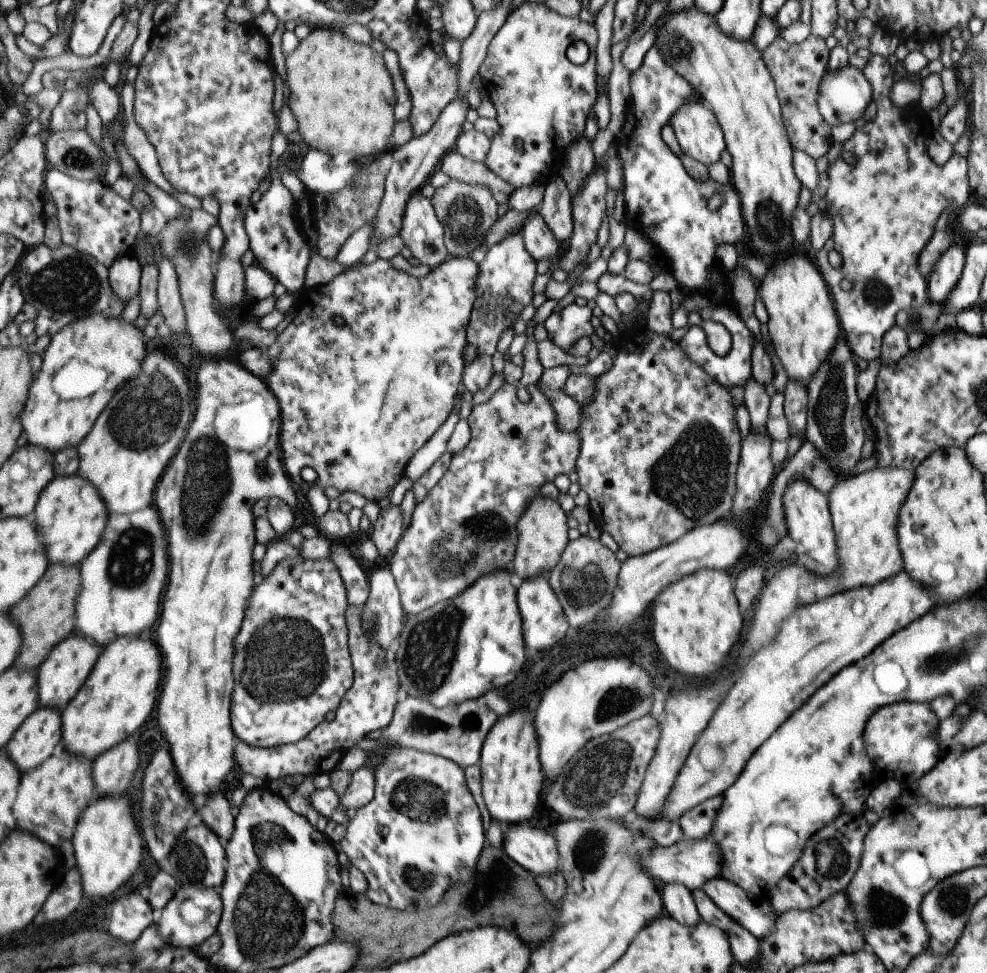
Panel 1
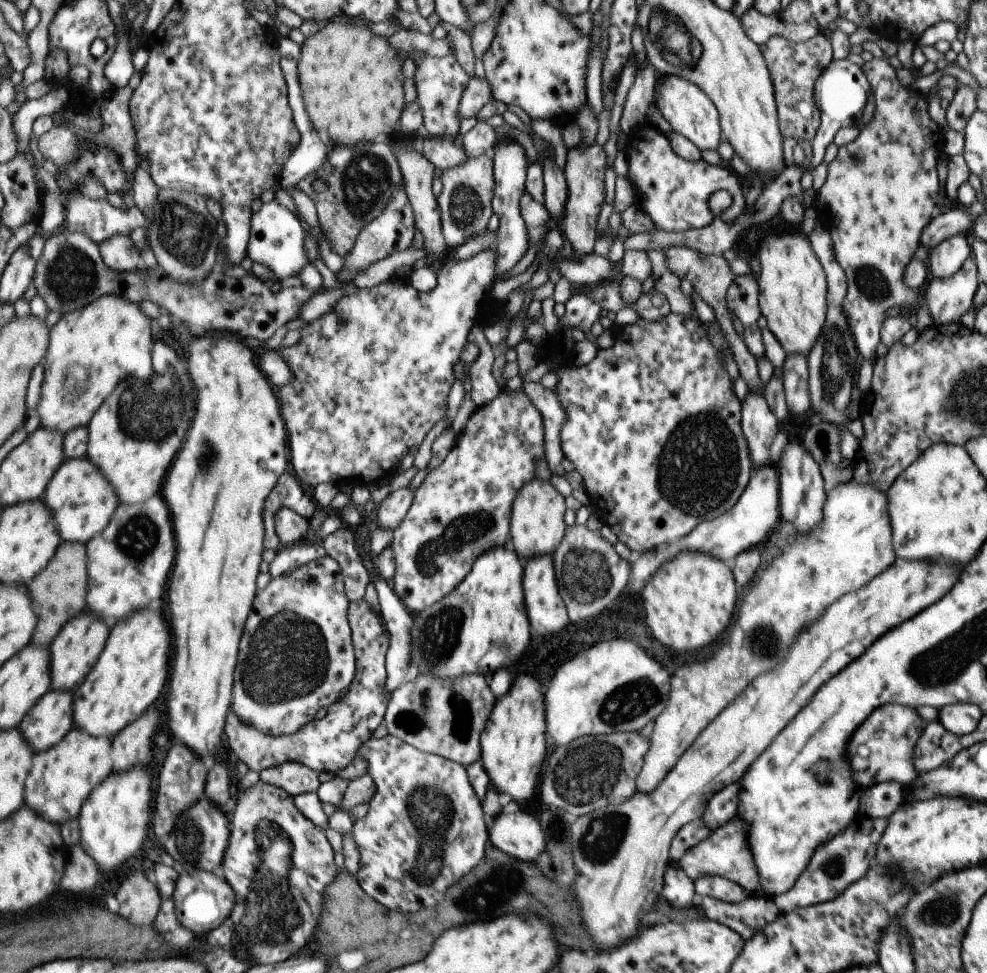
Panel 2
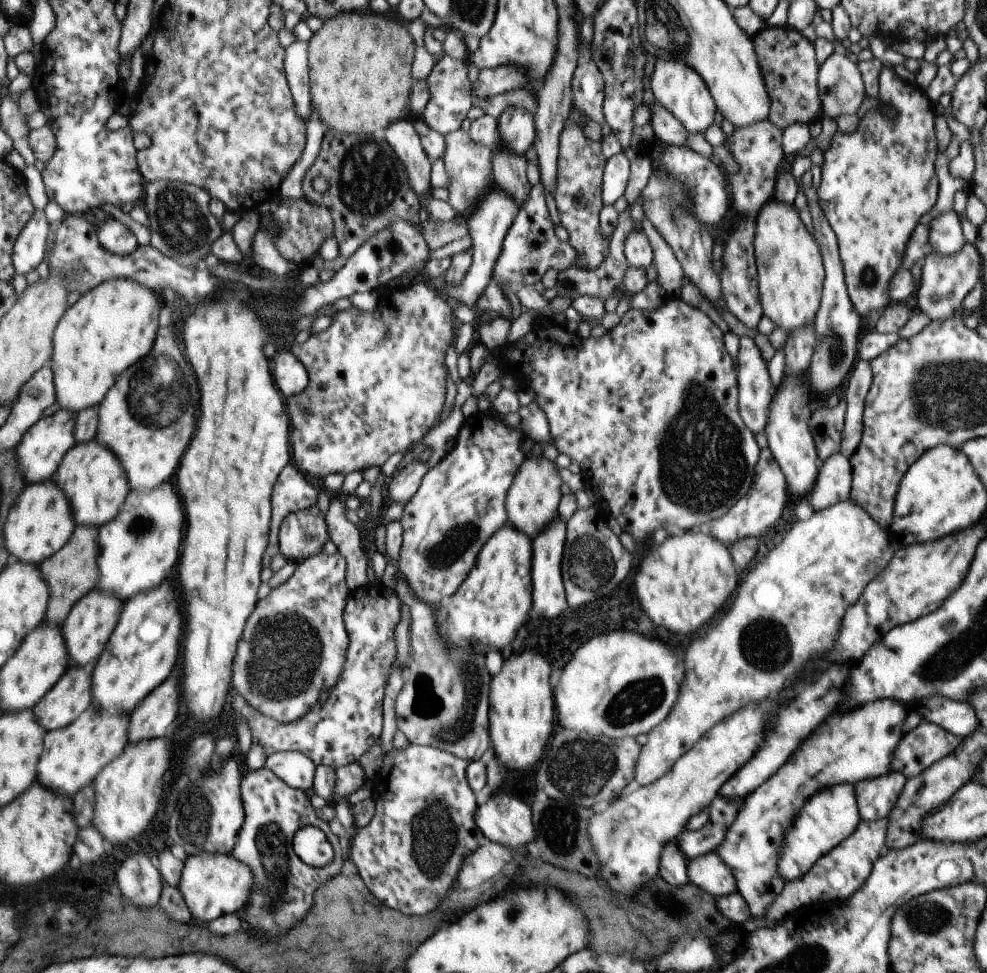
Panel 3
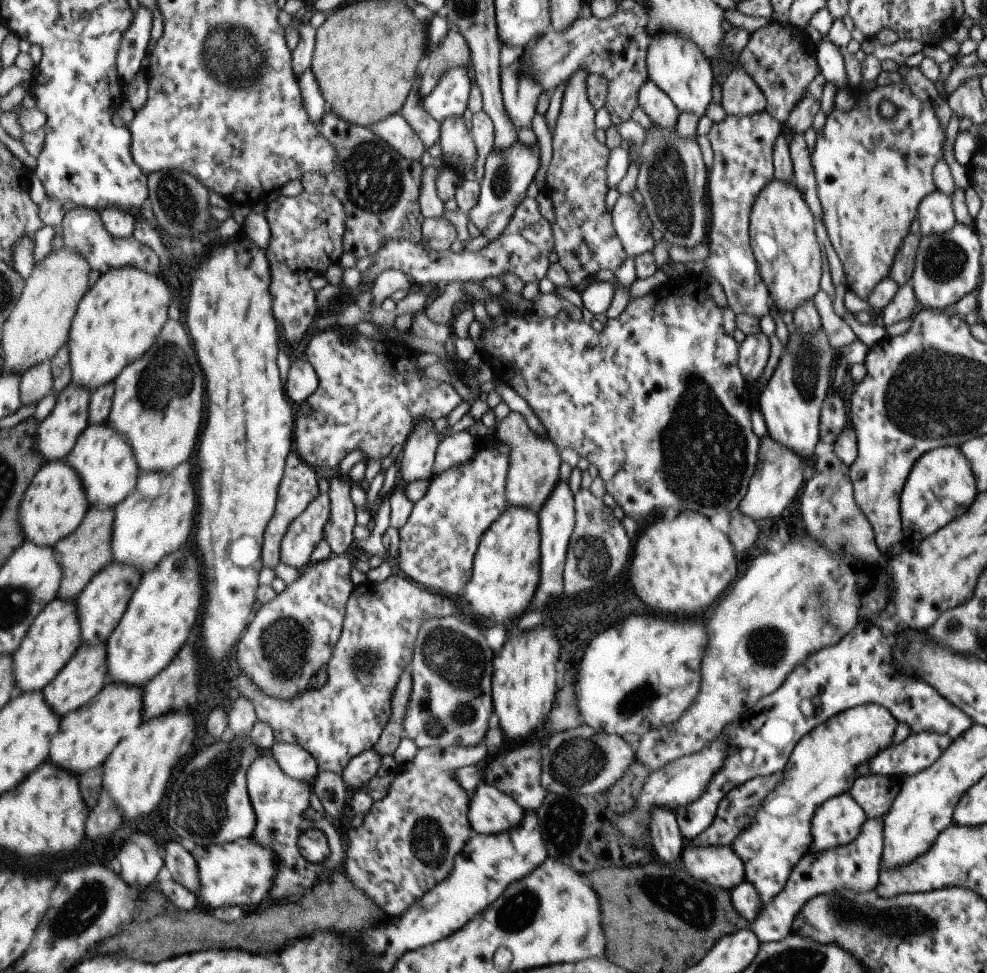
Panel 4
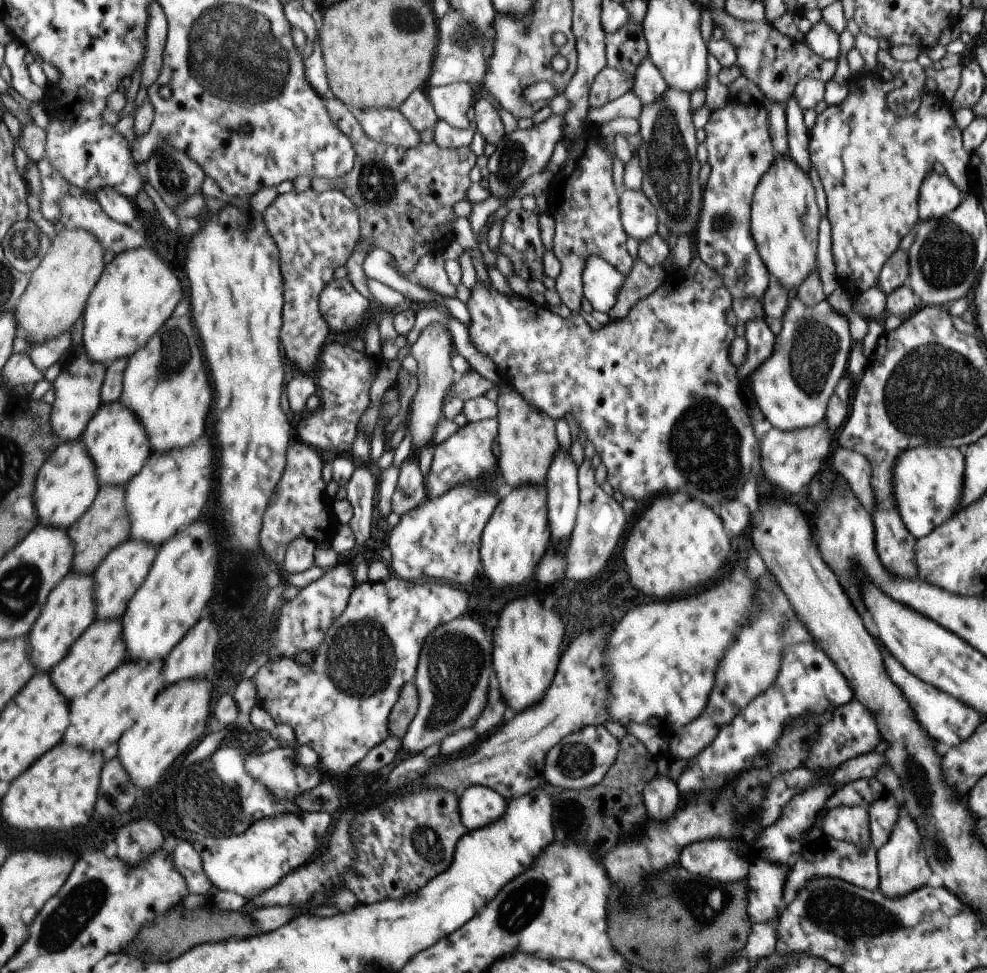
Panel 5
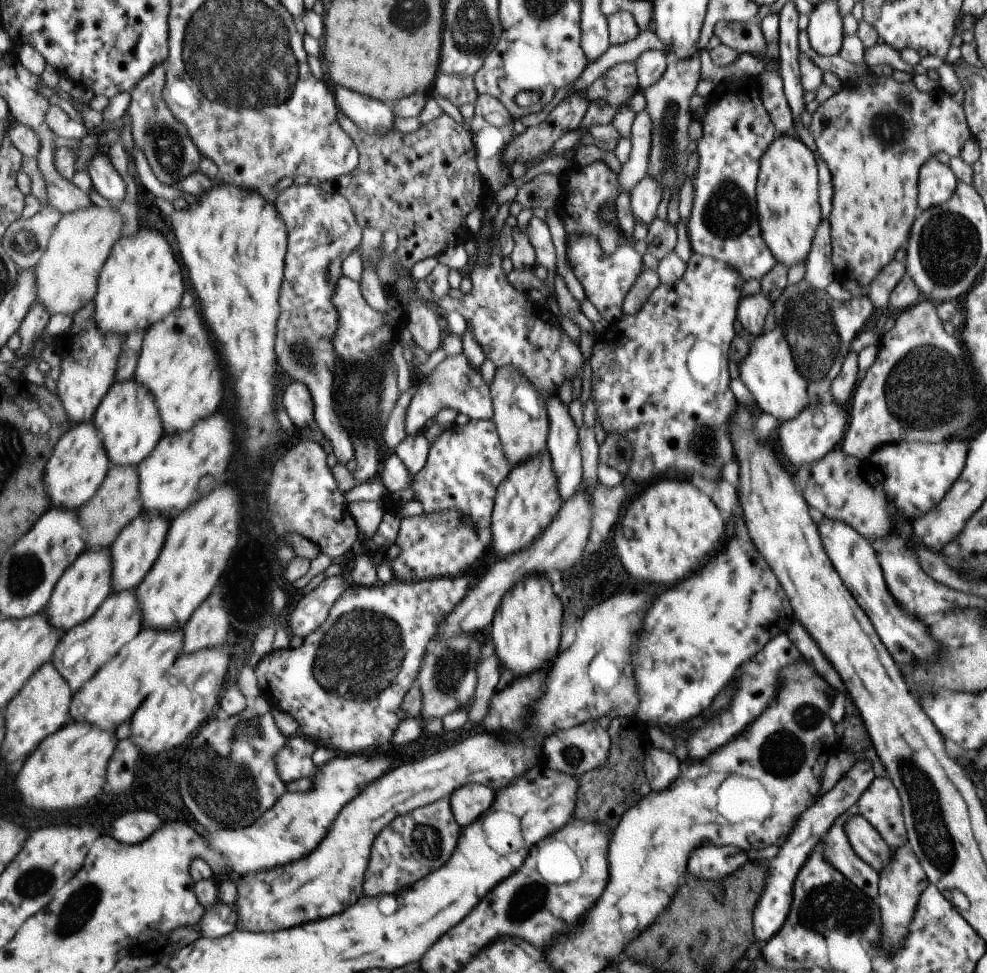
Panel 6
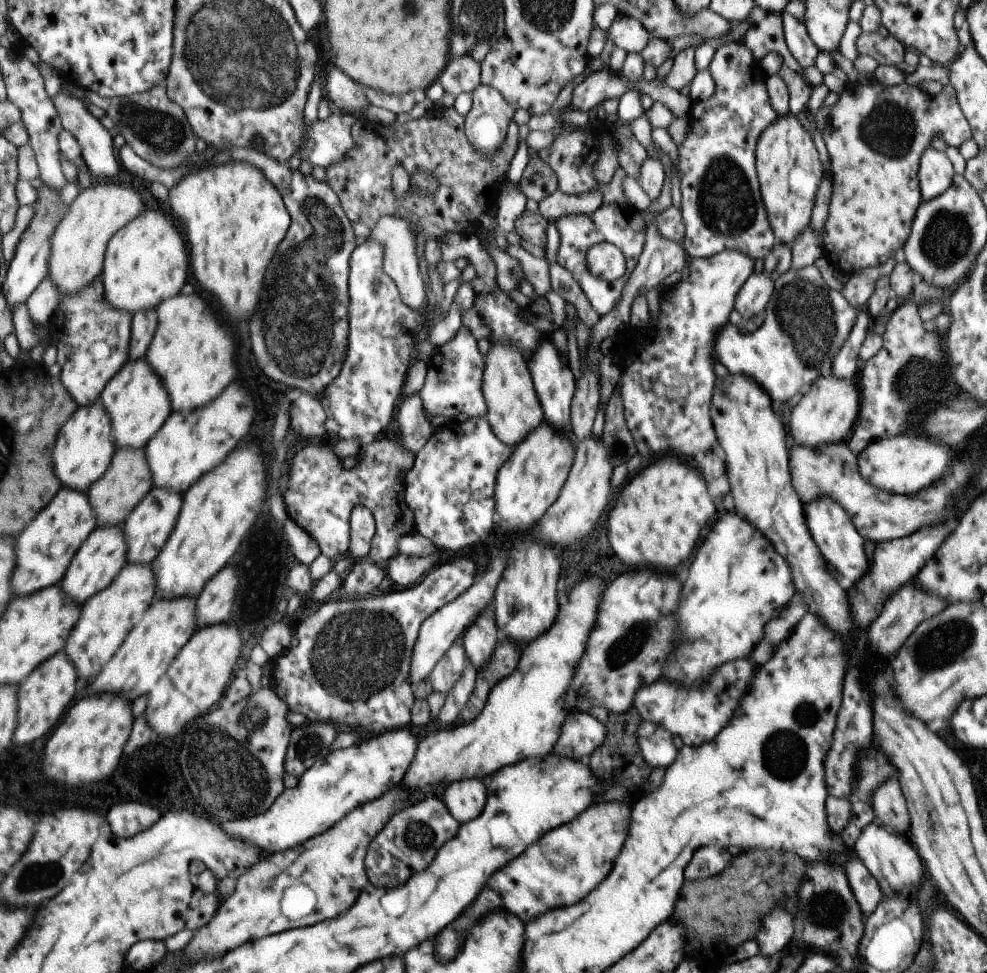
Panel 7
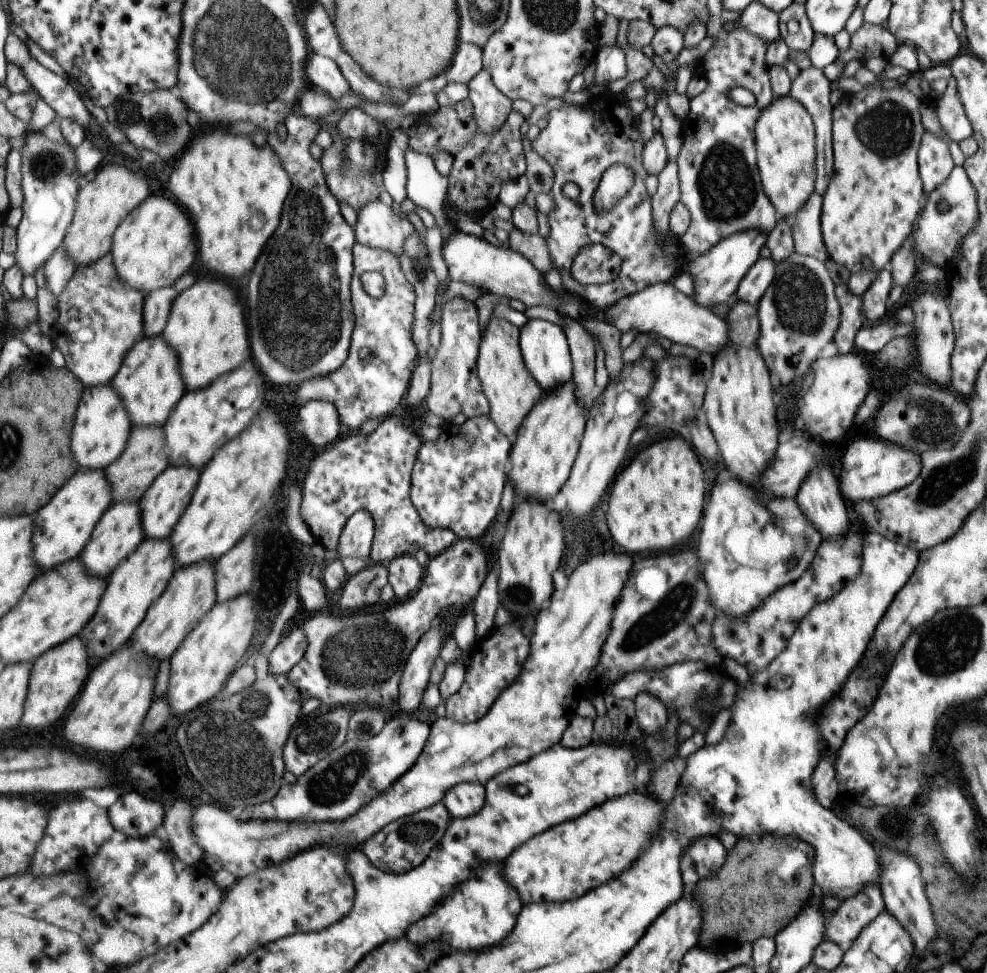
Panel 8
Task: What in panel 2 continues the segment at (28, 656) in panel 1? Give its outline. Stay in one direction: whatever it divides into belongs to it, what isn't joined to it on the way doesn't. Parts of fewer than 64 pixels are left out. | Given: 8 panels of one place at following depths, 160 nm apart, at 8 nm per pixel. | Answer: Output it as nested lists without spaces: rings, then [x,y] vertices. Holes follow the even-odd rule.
[[[62,542],[53,560],[46,569],[38,574],[29,584],[30,595],[34,598],[34,609],[38,613],[38,628],[35,631],[33,644],[50,647],[61,632],[61,628],[77,618],[85,608],[88,609],[89,594],[88,550],[77,542]],[[69,610],[69,612],[65,612]],[[73,610],[73,612],[71,612]]]

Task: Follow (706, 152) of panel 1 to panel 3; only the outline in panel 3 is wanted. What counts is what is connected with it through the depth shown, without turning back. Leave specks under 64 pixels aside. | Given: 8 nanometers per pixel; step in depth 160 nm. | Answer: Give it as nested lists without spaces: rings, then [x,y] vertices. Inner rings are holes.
[[[655,59],[649,75],[649,84],[655,102],[667,109],[687,133],[701,133],[714,122],[716,106],[703,79],[685,63],[677,59]]]

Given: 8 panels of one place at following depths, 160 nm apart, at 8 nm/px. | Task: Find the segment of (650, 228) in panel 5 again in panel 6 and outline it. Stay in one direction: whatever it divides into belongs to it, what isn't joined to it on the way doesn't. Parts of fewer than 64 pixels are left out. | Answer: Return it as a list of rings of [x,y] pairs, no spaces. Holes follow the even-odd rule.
[[[645,175],[629,192],[630,210],[635,220],[648,224],[655,218],[657,204],[661,202],[662,188],[654,178]]]

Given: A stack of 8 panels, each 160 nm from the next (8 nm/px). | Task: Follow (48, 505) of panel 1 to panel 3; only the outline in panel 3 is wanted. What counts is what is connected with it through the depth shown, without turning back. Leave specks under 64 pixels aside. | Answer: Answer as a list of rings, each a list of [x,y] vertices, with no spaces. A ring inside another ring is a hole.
[[[96,438],[89,442],[77,443],[66,454],[55,480],[70,498],[77,525],[101,527],[113,521],[132,491],[127,471],[119,455]]]

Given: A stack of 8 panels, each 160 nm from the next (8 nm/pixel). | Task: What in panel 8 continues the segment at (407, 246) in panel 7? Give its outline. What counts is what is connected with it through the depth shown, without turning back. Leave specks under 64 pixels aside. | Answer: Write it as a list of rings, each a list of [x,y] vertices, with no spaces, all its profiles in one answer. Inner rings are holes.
[[[381,200],[371,201],[358,210],[355,229],[359,243],[393,251],[399,258],[415,230],[407,217]]]

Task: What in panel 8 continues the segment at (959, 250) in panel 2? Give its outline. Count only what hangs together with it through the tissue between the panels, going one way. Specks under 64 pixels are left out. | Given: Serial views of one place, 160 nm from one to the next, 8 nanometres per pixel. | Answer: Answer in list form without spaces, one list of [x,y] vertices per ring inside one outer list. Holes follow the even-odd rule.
[[[924,130],[921,135],[916,161],[923,193],[929,194],[931,190],[939,186],[954,167],[947,147],[948,145],[932,132]]]

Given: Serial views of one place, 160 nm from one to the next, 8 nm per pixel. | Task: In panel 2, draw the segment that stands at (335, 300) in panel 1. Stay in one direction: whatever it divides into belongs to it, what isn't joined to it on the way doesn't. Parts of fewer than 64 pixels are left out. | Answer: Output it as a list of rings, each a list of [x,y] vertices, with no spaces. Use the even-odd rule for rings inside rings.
[[[493,245],[475,254],[471,257],[471,260],[454,262],[449,260],[445,264],[437,266],[437,288],[426,293],[419,292],[408,279],[400,277],[389,279],[372,289],[358,289],[352,295],[345,293],[343,298],[335,304],[334,310],[305,324],[301,330],[301,338],[297,343],[290,347],[281,348],[283,358],[295,373],[295,380],[277,389],[277,392],[279,392],[281,402],[283,402],[282,413],[286,419],[286,429],[290,430],[292,471],[301,482],[313,486],[314,489],[320,484],[327,483],[334,485],[337,489],[343,488],[343,486],[353,488],[354,486],[377,484],[384,478],[387,480],[387,478],[392,478],[401,472],[397,470],[399,460],[407,452],[421,446],[425,442],[427,434],[431,432],[431,428],[447,412],[449,390],[453,388],[453,382],[457,378],[453,366],[457,362],[461,362],[462,352],[470,340],[471,324],[473,324],[471,320],[478,318],[477,306],[479,306],[481,298],[485,296],[485,292],[492,287],[493,280],[496,279],[495,261],[497,261],[497,255]]]

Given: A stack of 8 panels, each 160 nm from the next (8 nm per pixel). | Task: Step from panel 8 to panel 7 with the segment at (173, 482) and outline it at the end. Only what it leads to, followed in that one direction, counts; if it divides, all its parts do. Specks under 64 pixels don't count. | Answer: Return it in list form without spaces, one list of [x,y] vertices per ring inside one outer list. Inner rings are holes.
[[[155,488],[151,494],[139,504],[139,510],[131,513],[125,522],[127,542],[129,544],[128,562],[139,564],[139,562],[153,562],[161,548],[167,544],[171,532],[178,524],[179,514],[183,508],[183,496],[175,490],[165,490],[165,488]]]

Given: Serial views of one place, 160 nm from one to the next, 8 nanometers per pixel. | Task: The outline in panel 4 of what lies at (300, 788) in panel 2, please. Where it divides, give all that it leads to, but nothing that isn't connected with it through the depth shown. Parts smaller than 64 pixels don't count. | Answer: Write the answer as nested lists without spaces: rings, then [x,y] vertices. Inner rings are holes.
[[[275,743],[269,753],[273,754],[281,768],[293,778],[313,784],[320,773],[317,759],[300,744]]]

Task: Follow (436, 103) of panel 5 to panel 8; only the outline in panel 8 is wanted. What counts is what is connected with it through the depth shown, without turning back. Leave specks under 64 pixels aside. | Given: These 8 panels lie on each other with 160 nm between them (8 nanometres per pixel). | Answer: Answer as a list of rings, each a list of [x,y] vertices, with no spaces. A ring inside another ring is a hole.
[[[460,43],[452,66],[446,72],[448,82],[469,84],[471,78],[482,69],[482,49],[476,44]]]

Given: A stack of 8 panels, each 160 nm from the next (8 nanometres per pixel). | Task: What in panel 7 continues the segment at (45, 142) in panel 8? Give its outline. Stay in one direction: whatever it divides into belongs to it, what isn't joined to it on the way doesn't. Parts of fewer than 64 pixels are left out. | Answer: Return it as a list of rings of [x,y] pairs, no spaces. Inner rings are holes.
[[[43,183],[37,192],[38,197],[34,202],[36,212],[16,245],[13,258],[9,262],[8,277],[3,286],[3,292],[12,309],[19,303],[26,303],[30,294],[49,276],[52,238],[58,229],[59,223],[70,211],[70,204],[64,201],[59,189],[54,189],[47,183]]]

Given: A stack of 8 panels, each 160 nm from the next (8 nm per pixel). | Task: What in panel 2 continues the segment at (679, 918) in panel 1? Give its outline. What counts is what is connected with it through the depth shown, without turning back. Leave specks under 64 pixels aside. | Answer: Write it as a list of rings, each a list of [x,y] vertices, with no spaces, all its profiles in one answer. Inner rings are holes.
[[[671,861],[664,870],[662,885],[661,897],[671,906],[688,907],[697,898],[692,880]]]

